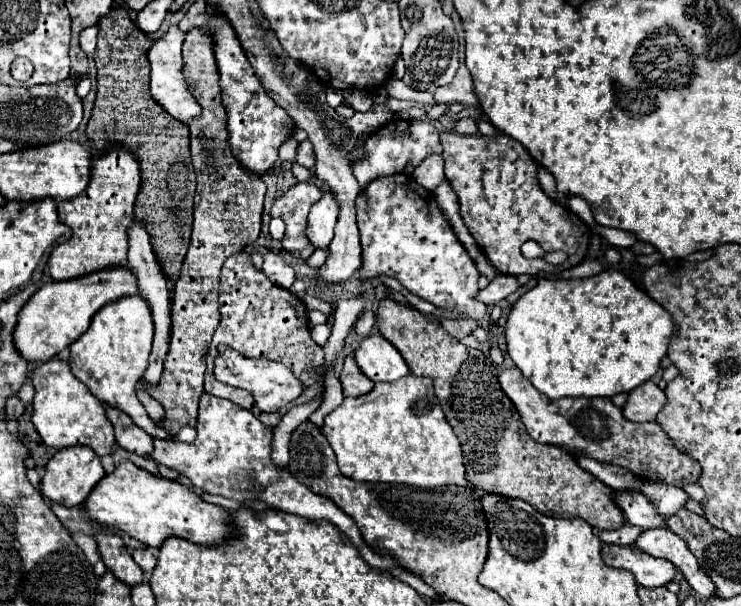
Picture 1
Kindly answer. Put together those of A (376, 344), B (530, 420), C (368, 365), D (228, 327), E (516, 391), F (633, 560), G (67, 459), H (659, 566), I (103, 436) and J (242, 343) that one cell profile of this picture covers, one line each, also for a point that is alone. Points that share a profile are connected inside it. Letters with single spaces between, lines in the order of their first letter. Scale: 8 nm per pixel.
A C
B E
D J
F H
G
I

